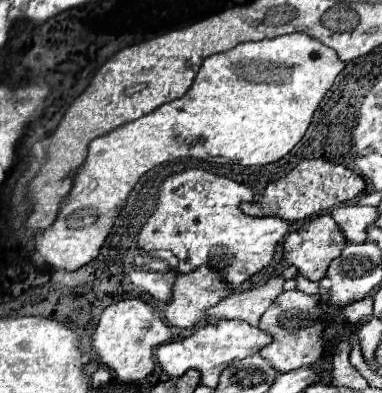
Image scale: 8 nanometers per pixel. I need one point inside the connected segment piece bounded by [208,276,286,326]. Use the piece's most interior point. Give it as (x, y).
(249, 306)

